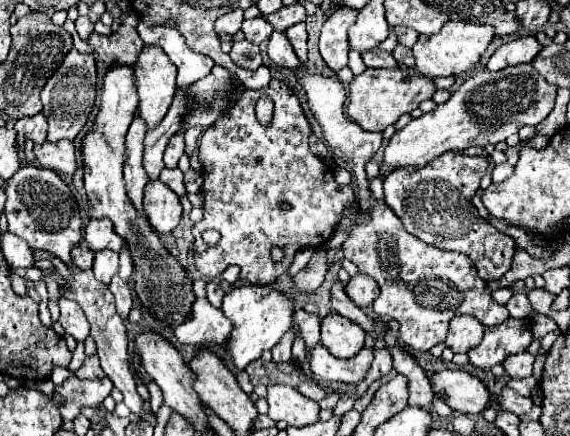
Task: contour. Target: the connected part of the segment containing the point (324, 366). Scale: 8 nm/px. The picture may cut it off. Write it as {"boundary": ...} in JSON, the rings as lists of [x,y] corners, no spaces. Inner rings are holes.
{"boundary":[[[320,342],[312,348],[312,360],[310,360],[310,368],[316,376],[318,382],[324,384],[360,384],[364,380],[364,376],[368,374],[368,368],[374,360],[374,350],[372,348],[362,348],[356,356],[348,358],[348,360],[340,360],[334,358]]]}

